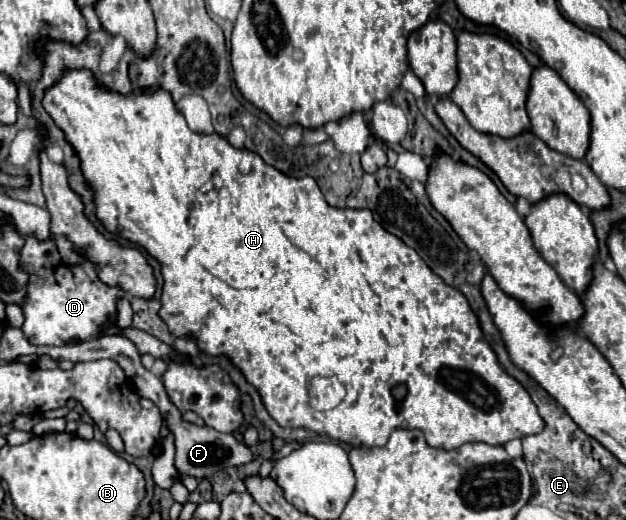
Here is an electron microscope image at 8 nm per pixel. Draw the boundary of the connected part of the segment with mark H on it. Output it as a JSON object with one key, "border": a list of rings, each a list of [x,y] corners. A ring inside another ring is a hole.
{"border":[[[66,69],[66,71],[62,73],[60,81],[54,83],[52,87],[48,87],[48,89],[44,91],[42,105],[44,105],[46,113],[54,119],[54,123],[64,131],[66,141],[74,147],[74,151],[76,151],[76,155],[78,155],[78,159],[80,159],[82,175],[84,175],[86,183],[90,183],[90,189],[94,191],[94,207],[96,207],[96,217],[100,219],[100,223],[106,227],[106,231],[118,233],[120,237],[124,237],[124,239],[128,239],[128,241],[132,241],[132,243],[144,247],[144,249],[160,263],[160,273],[162,273],[162,277],[164,277],[164,287],[162,287],[162,297],[160,297],[162,307],[160,307],[160,313],[158,313],[158,315],[160,315],[162,321],[168,325],[168,331],[170,331],[174,337],[194,337],[194,339],[198,341],[200,351],[206,353],[206,355],[212,355],[212,357],[226,355],[226,357],[230,359],[230,363],[232,363],[234,367],[238,367],[238,369],[244,373],[246,381],[258,389],[266,411],[270,413],[270,417],[272,417],[278,425],[282,425],[282,427],[302,427],[302,429],[308,429],[308,431],[314,431],[314,433],[328,435],[330,439],[348,443],[348,445],[352,445],[352,447],[384,447],[384,445],[388,443],[388,437],[390,437],[392,431],[396,431],[396,429],[418,429],[418,431],[424,433],[426,443],[428,443],[430,447],[438,447],[438,449],[458,449],[460,445],[470,443],[470,441],[482,441],[482,443],[488,443],[488,445],[504,445],[504,443],[508,443],[508,441],[512,441],[512,439],[522,439],[522,437],[526,437],[526,435],[536,435],[536,433],[540,433],[540,431],[544,429],[542,417],[538,415],[538,407],[536,407],[534,401],[530,399],[528,391],[526,391],[514,377],[510,377],[510,375],[502,369],[502,365],[498,363],[498,357],[496,357],[496,353],[492,351],[492,347],[488,345],[488,341],[484,339],[484,333],[482,333],[482,329],[480,329],[478,317],[476,317],[476,313],[472,311],[472,307],[468,305],[468,299],[466,299],[458,289],[446,285],[438,275],[434,275],[434,273],[430,271],[430,267],[424,263],[424,259],[422,259],[412,247],[404,245],[402,239],[398,239],[396,235],[388,233],[378,221],[374,221],[370,209],[348,209],[348,207],[346,207],[346,209],[336,209],[336,207],[330,207],[330,205],[326,203],[326,199],[324,199],[324,195],[322,195],[322,191],[320,191],[320,187],[316,185],[316,181],[314,181],[312,177],[302,177],[302,179],[288,177],[288,175],[284,175],[282,171],[274,169],[272,165],[264,163],[262,157],[260,157],[258,153],[252,153],[252,151],[248,151],[248,149],[236,149],[236,147],[232,147],[232,145],[230,145],[222,135],[218,135],[218,133],[194,133],[194,131],[188,127],[184,115],[176,109],[176,103],[172,101],[172,95],[170,95],[168,91],[164,91],[164,89],[156,89],[156,91],[142,91],[142,89],[140,89],[140,91],[132,91],[130,95],[120,95],[120,93],[114,93],[114,91],[110,91],[108,87],[100,85],[100,83],[96,81],[94,73],[88,71],[88,69],[74,69],[74,71]],[[330,375],[336,375],[338,381],[346,387],[346,397],[342,399],[342,403],[340,403],[338,407],[334,407],[334,409],[330,409],[330,411],[316,411],[316,409],[312,409],[312,405],[310,405],[310,389],[308,389],[308,387],[310,387],[310,379],[312,379],[312,377],[330,377]],[[400,383],[406,383],[406,385],[408,385],[408,395],[406,395],[406,399],[404,399],[402,411],[398,413],[398,411],[396,411],[396,401],[394,401],[394,397],[392,397],[392,389],[394,389],[396,385],[400,385]]]}

